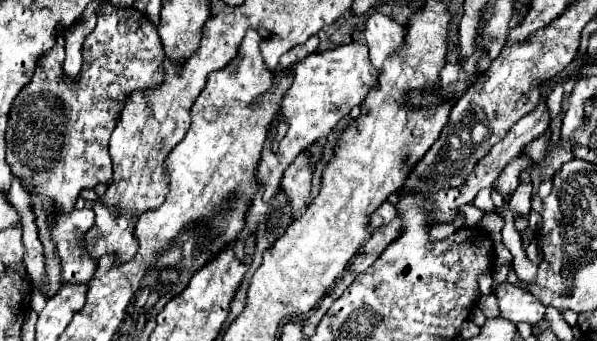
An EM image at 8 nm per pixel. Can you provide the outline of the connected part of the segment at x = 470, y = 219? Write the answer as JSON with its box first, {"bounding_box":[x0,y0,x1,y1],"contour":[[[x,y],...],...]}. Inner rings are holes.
{"bounding_box":[459,204,485,227],"contour":[[[471,204],[462,205],[459,208],[460,213],[464,216],[464,225],[466,227],[477,227],[478,222],[482,219],[485,212]]]}

